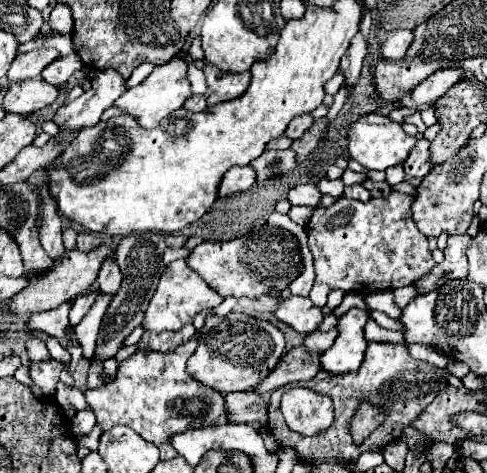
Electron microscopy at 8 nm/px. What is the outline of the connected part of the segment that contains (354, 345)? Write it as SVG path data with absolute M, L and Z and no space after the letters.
M350 309L342 315L338 323L338 339L336 343L322 353L322 371L328 375L344 375L356 371L364 359L366 339L364 339L364 323L370 319L366 311Z

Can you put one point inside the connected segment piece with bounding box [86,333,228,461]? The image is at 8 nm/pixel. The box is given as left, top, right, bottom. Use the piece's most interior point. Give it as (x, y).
(153, 394)

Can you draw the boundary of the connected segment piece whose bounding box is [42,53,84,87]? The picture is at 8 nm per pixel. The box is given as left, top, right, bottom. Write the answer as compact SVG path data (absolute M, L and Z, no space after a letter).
M76 53L68 55L68 57L62 57L62 59L56 59L56 63L50 63L44 71L42 71L42 79L52 83L54 87L64 87L64 83L68 81L68 77L76 71L76 69L82 69L84 63L80 61L80 57Z

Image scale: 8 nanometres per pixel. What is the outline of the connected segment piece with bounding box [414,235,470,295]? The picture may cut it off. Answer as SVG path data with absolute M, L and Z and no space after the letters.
M468 235L448 237L448 245L444 249L444 261L434 265L422 279L414 281L416 295L426 295L450 279L466 279L466 247L468 247L468 243L470 243Z

